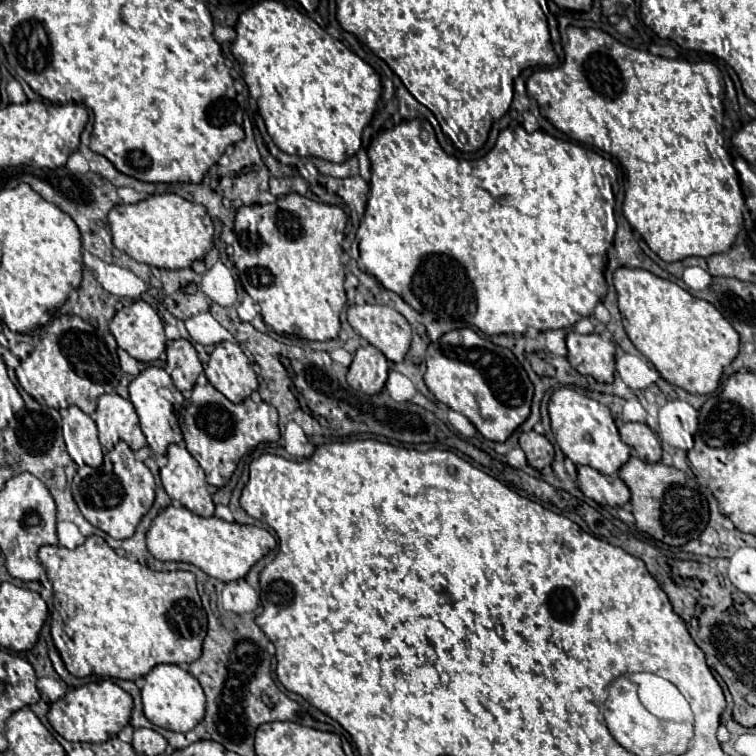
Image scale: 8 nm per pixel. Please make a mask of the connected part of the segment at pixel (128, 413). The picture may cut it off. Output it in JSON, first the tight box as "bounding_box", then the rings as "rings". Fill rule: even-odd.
{"bounding_box":[93,394,145,450],"rings":[[[103,394],[93,420],[99,428],[99,441],[104,450],[112,450],[119,441],[127,442],[131,450],[145,446],[135,406],[119,394]]]}

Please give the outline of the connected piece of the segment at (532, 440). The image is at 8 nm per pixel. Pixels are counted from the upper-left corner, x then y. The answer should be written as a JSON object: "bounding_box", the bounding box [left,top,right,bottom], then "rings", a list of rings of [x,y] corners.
{"bounding_box":[519,430,553,470],"rings":[[[535,430],[523,432],[519,436],[519,446],[525,452],[529,466],[533,466],[535,470],[541,470],[553,462],[551,442],[543,434],[537,434]]]}

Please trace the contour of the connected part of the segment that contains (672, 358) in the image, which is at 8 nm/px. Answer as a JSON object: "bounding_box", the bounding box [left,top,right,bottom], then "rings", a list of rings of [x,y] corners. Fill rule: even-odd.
{"bounding_box":[613,268,739,394],"rings":[[[617,268],[613,282],[625,332],[635,348],[657,368],[661,378],[689,394],[715,392],[723,370],[739,354],[739,334],[723,314],[675,282],[641,268]]]}

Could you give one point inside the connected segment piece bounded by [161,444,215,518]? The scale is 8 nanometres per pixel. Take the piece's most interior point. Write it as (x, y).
(184, 481)

